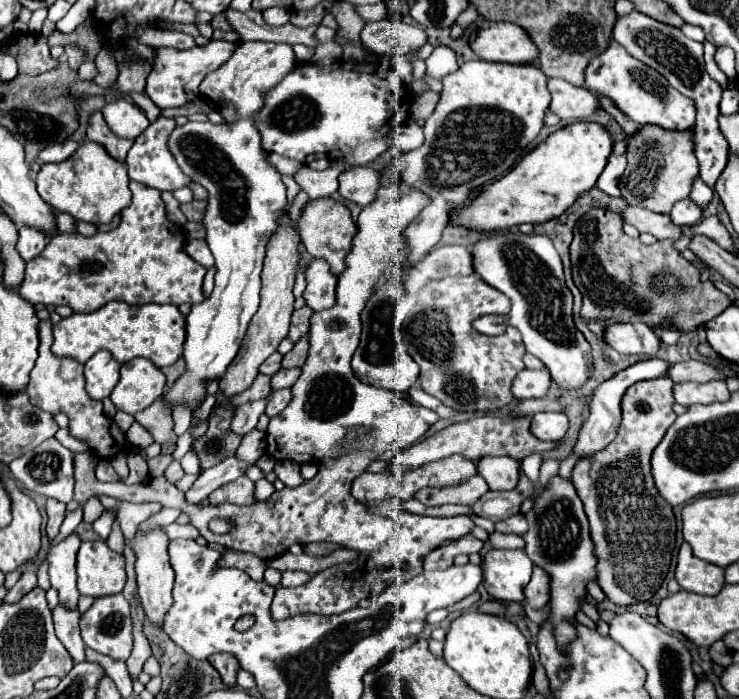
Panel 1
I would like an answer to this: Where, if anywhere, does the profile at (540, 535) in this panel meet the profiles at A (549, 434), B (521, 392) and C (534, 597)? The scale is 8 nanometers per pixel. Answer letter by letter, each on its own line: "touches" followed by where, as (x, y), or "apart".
A: apart
B: apart
C: touches (550, 579)

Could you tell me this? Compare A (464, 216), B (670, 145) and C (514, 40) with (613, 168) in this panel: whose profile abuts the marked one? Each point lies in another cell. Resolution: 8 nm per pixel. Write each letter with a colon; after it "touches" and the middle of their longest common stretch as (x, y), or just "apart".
A: touches (602, 172)
B: touches (622, 175)
C: apart

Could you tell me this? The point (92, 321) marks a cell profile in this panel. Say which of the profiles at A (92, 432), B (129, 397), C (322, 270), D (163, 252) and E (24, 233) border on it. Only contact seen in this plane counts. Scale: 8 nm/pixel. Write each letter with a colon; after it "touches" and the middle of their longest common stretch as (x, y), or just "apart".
A: touches (61, 357)
B: touches (143, 358)
C: apart
D: touches (125, 303)
E: apart

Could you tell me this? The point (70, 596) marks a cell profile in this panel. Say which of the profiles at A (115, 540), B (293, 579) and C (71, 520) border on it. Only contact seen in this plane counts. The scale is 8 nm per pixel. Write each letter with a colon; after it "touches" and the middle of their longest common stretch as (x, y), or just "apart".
A: apart
B: apart
C: touches (62, 540)

